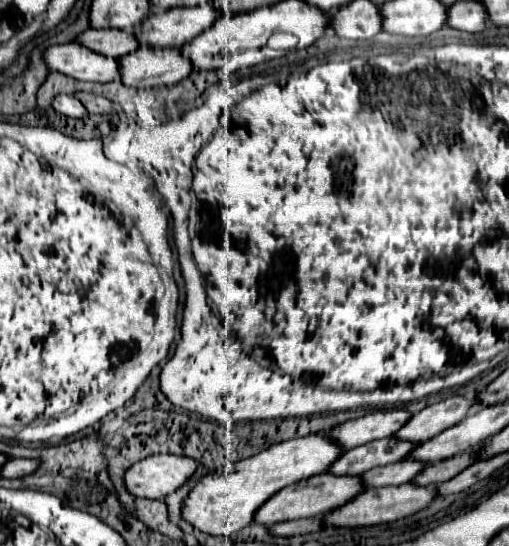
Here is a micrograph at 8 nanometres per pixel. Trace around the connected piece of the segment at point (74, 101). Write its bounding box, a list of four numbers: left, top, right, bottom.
[53,95,87,119]

